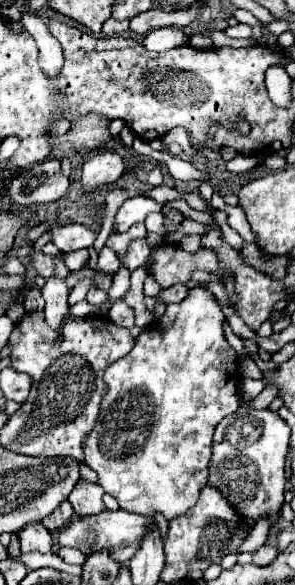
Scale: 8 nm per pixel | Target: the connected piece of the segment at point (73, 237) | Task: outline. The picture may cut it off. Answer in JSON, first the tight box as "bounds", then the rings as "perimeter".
{"bounds":[50,223,96,253],"perimeter":[[[72,223],[72,225],[60,225],[60,227],[50,229],[50,235],[52,235],[52,243],[62,253],[70,253],[82,247],[92,247],[96,239],[96,229]]]}

